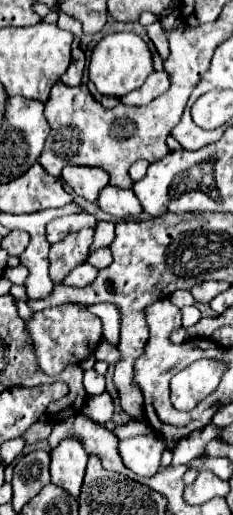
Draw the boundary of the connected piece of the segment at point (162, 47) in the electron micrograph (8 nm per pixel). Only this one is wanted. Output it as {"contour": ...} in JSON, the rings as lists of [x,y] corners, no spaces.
{"contour":[[[160,22],[150,24],[146,30],[148,30],[148,36],[150,36],[150,40],[154,42],[154,46],[156,46],[158,54],[162,56],[162,60],[166,60],[166,58],[170,56],[170,50],[168,50],[168,38],[166,38],[166,34],[164,34],[164,30],[162,30]]]}

